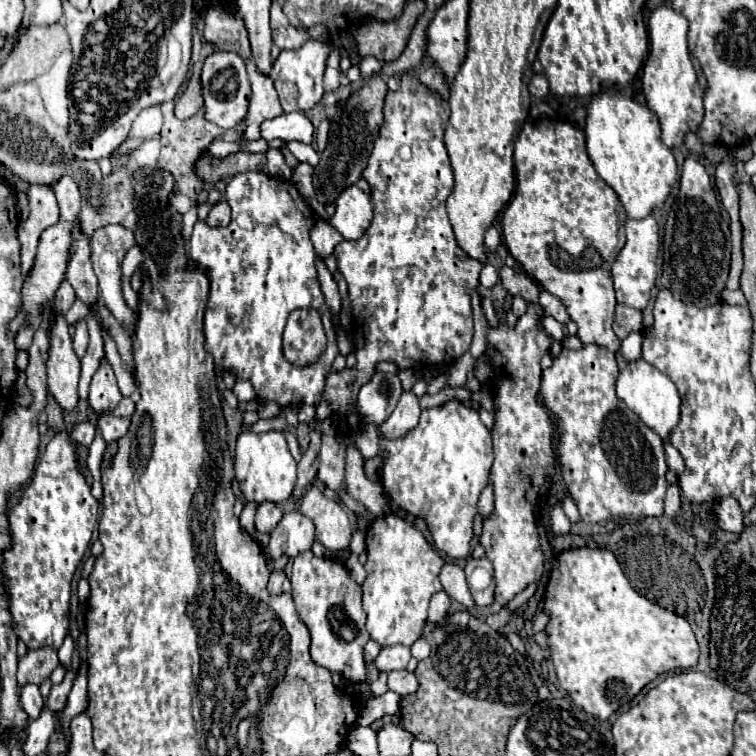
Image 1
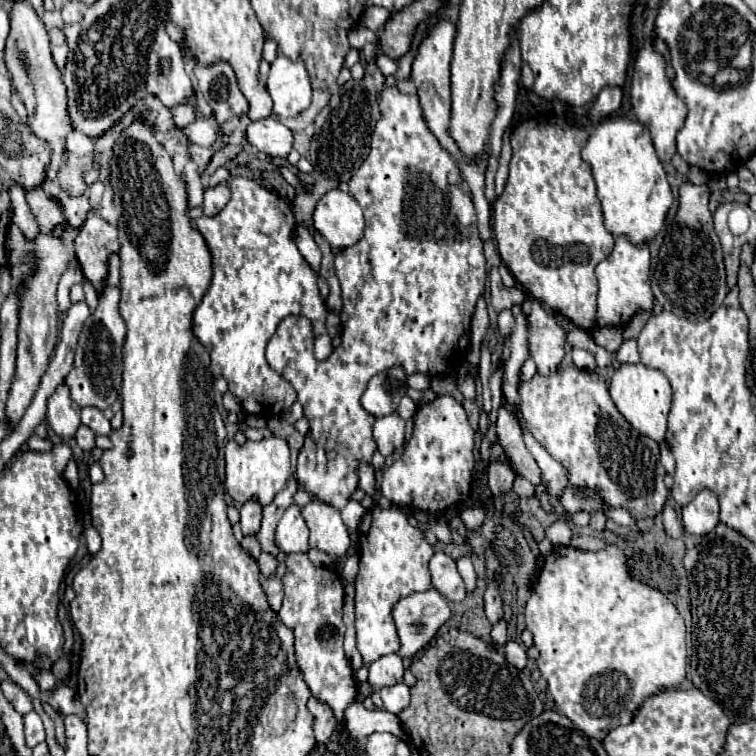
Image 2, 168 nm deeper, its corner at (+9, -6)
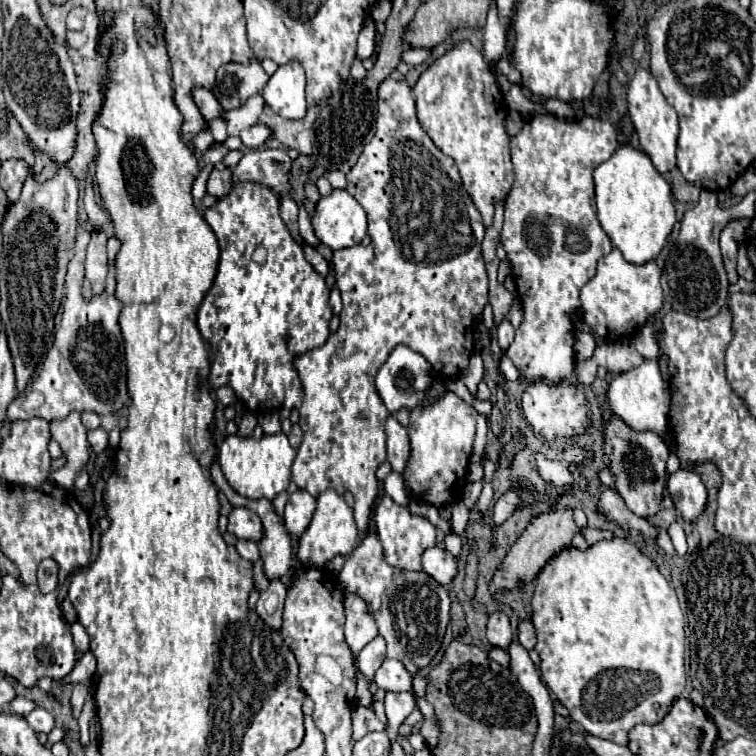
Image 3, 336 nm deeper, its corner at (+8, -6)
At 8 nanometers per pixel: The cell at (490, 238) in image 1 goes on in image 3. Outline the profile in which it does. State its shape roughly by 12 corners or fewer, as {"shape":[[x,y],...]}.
{"shape":[[463,40],[419,76],[423,130],[493,224],[513,186],[491,63]]}

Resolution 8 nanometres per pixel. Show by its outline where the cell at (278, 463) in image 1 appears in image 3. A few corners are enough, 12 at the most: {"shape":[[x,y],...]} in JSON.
{"shape":[[227,436],[219,464],[245,498],[273,500],[291,482],[287,436]]}

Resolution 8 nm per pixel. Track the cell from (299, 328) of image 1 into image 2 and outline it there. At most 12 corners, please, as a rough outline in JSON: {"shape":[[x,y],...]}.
{"shape":[[380,94],[334,254],[342,348],[284,318],[270,368],[310,422],[304,490],[344,508],[368,380],[466,358],[486,262],[418,96]]}

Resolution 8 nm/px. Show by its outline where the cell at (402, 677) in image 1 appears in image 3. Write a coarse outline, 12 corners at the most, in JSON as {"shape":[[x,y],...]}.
{"shape":[[387,692],[387,734],[397,738],[401,722],[415,708],[411,692]]}

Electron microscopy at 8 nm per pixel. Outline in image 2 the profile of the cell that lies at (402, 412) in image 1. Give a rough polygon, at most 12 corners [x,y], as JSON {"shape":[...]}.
{"shape":[[396,412],[376,418],[372,434],[388,456],[404,442],[404,420]]}

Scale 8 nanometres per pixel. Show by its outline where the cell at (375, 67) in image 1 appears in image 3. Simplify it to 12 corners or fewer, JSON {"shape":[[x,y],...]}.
{"shape":[[407,48],[403,60],[409,66],[425,62],[431,54],[427,48]]}

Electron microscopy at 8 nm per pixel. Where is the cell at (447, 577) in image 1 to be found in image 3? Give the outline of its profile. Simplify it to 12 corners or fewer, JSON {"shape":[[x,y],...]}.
{"shape":[[437,546],[421,558],[423,570],[441,586],[457,574],[457,558]]}

